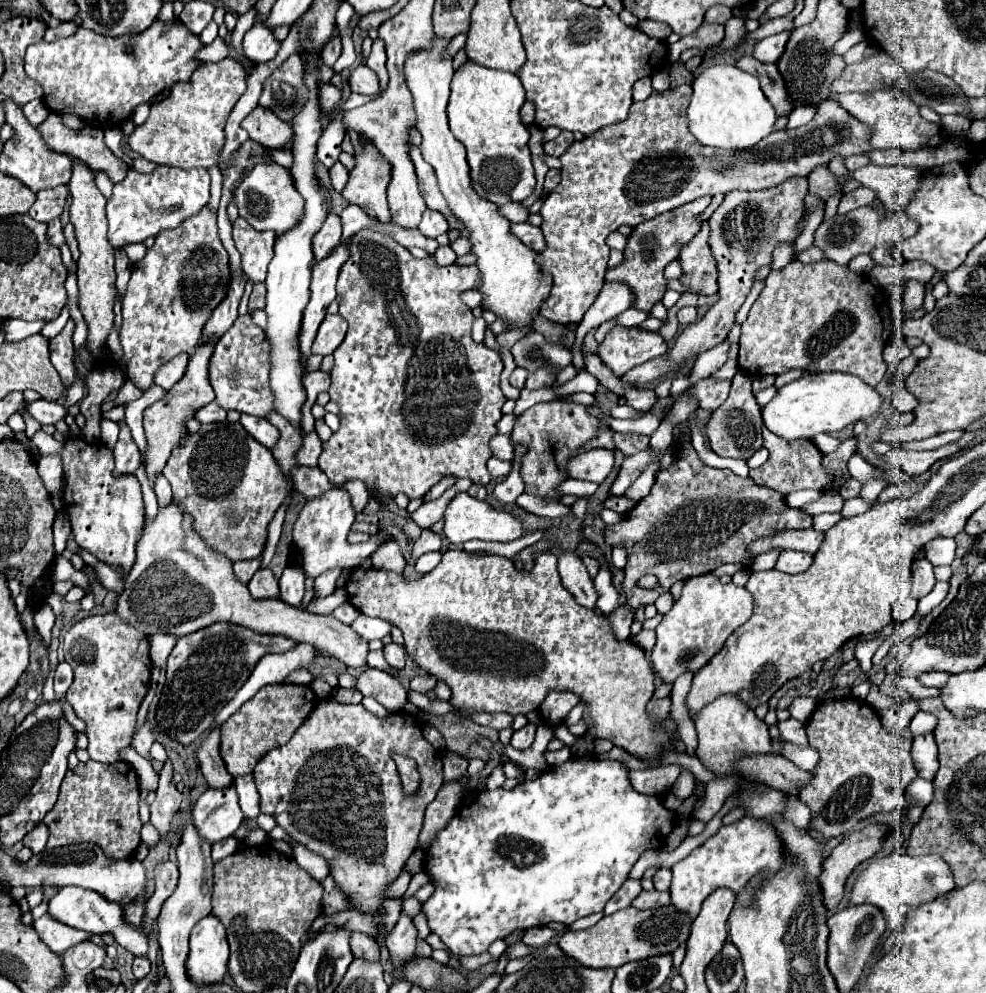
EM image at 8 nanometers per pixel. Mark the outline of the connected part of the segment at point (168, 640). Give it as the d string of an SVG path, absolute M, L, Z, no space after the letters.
M152 635L150 637L150 653L154 665L164 665L168 659L168 653L174 649L176 637L174 635Z

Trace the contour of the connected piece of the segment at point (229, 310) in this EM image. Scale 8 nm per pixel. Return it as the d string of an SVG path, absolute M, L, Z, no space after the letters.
M230 267L230 275L232 275L230 291L226 291L226 299L212 311L210 319L206 321L202 339L218 339L218 337L222 337L230 329L234 319L238 317L238 305L240 305L240 299L244 295L246 275L242 271L234 271L232 267Z

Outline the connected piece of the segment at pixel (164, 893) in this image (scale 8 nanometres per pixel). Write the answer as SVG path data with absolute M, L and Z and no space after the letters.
M166 861L166 863L156 865L156 891L154 891L154 895L148 899L148 907L146 907L148 913L146 913L146 921L144 921L146 927L140 929L144 935L150 933L152 925L154 925L158 913L160 913L162 903L174 893L176 883L178 883L178 867L176 867L176 863Z

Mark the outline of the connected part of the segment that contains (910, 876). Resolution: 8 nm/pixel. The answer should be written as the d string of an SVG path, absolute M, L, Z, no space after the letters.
M890 853L882 859L872 861L856 879L850 901L854 905L876 905L882 909L888 921L888 931L894 933L898 927L906 925L906 913L914 905L922 905L928 899L934 899L934 895L940 895L944 891L954 889L952 873L946 861L942 861L938 855L924 855L924 857L910 857L906 853Z

